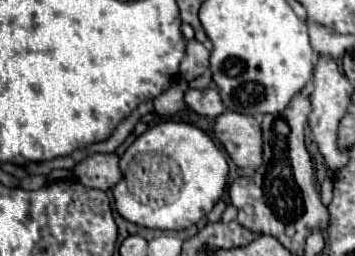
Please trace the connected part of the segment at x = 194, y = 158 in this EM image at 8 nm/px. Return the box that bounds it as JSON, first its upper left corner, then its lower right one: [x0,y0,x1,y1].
[113,121,229,229]

